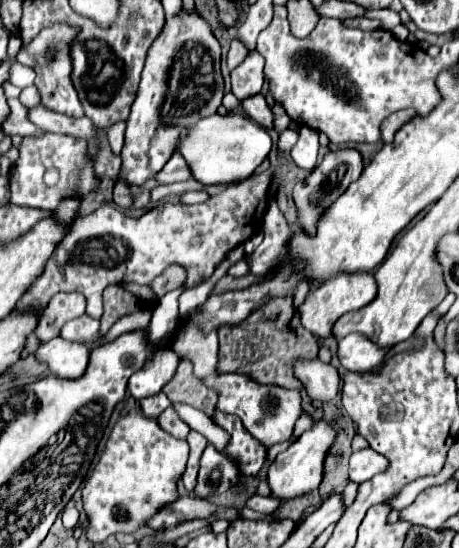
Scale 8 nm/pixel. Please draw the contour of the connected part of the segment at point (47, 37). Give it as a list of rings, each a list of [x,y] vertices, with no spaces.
[[[51,26],[47,30],[41,30],[39,36],[33,38],[31,46],[25,46],[19,50],[17,60],[21,64],[31,66],[37,72],[35,86],[41,96],[41,104],[53,112],[61,112],[67,116],[81,118],[83,116],[83,106],[77,98],[77,92],[73,88],[73,82],[69,78],[71,74],[71,58],[67,54],[67,46],[71,44],[71,38],[75,38],[75,28],[71,26]]]

